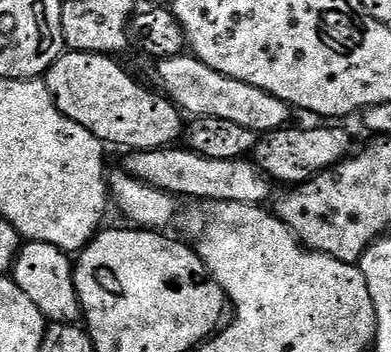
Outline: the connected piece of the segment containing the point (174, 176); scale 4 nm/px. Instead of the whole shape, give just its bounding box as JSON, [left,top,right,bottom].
[124,144,270,204]

